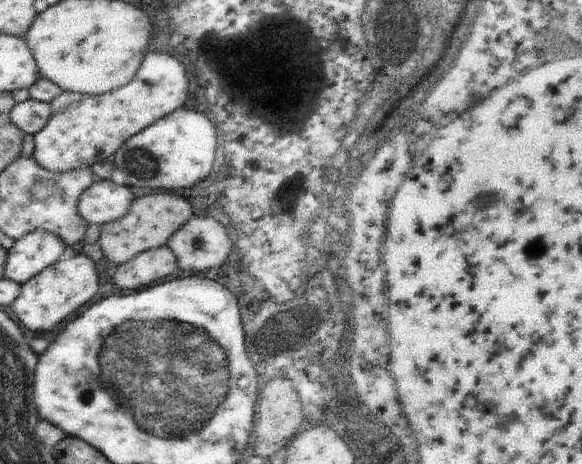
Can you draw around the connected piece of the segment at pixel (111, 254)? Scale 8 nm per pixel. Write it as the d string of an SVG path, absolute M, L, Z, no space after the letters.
M163 191L153 195L144 195L133 200L126 216L101 225L97 244L110 261L120 266L136 258L140 253L166 245L168 239L193 216L192 203L183 196L177 197L172 192Z

